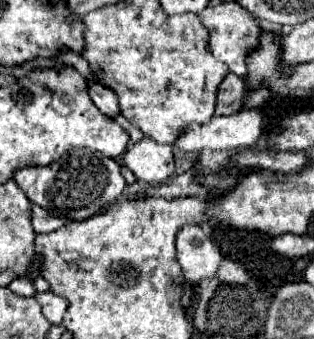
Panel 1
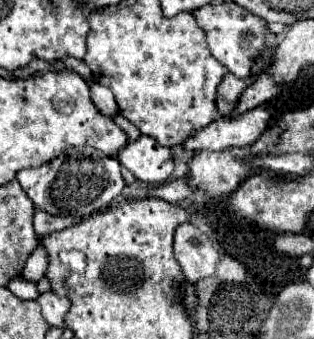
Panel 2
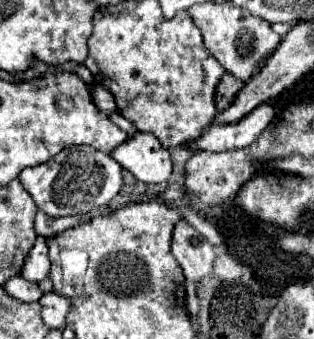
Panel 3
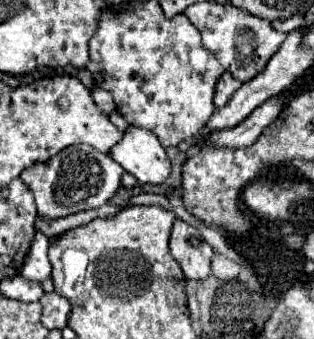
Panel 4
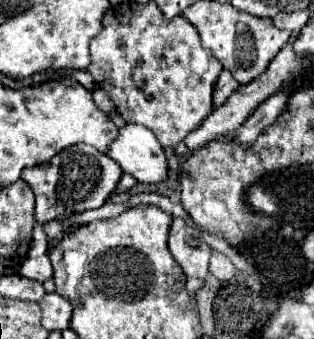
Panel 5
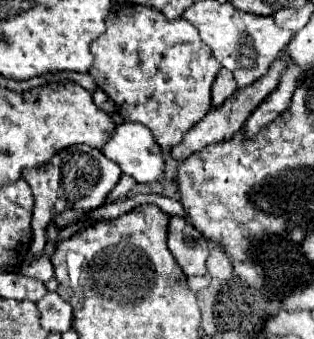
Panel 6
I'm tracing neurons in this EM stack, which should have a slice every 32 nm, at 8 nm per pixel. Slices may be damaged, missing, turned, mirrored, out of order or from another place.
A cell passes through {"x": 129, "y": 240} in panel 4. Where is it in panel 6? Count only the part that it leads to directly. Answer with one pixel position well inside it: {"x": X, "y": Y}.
{"x": 133, "y": 301}

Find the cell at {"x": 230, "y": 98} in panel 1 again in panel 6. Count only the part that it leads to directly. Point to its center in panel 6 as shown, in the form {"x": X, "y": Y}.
{"x": 224, "y": 86}

